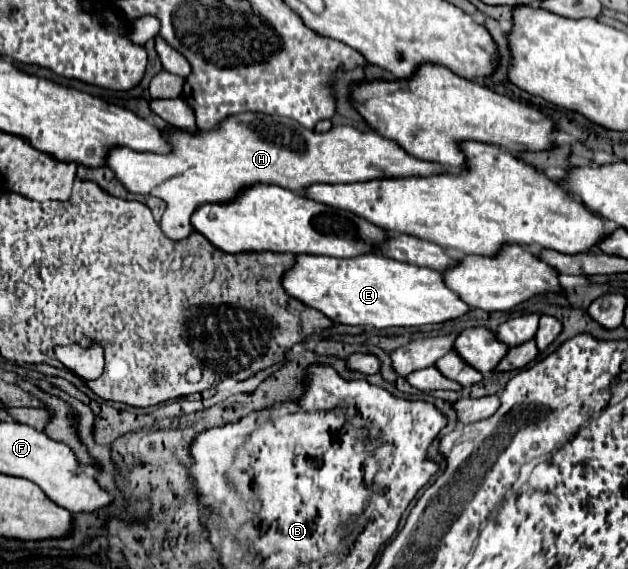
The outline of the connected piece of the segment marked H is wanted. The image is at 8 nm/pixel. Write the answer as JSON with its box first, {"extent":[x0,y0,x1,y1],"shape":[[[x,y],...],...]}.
{"extent":[107,112,449,240],"shape":[[[243,112],[221,122],[219,130],[197,132],[195,136],[171,130],[167,138],[173,154],[133,152],[129,148],[113,148],[107,166],[117,174],[127,190],[159,196],[166,202],[161,219],[163,232],[181,240],[193,234],[191,216],[201,202],[229,202],[237,190],[255,184],[277,184],[295,192],[307,190],[311,184],[349,184],[381,178],[409,178],[445,174],[449,168],[419,160],[407,154],[397,142],[377,132],[359,132],[351,126],[335,126],[325,134],[317,134],[283,116],[261,112]]]}

